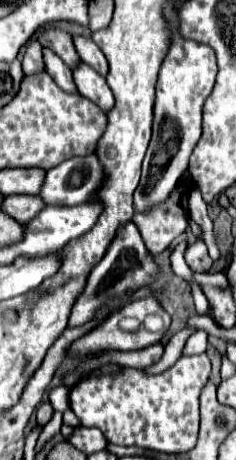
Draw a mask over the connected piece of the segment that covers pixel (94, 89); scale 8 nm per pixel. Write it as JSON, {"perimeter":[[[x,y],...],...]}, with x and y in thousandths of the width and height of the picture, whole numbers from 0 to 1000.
{"perimeter":[[[335,139],[309,152],[309,170],[318,170],[335,204],[377,213],[386,222],[403,222],[436,243],[462,243],[487,230],[487,209],[470,200],[462,183],[386,143]]]}

